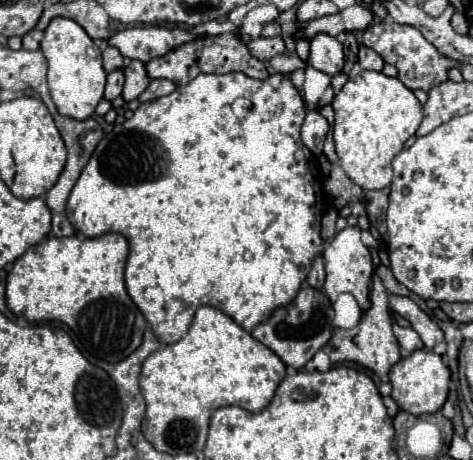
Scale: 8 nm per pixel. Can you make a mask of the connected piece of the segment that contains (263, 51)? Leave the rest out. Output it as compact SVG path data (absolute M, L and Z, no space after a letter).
M248 35L238 37L246 43L248 51L260 61L270 61L274 55L282 53L282 37L258 37L258 39L252 39Z

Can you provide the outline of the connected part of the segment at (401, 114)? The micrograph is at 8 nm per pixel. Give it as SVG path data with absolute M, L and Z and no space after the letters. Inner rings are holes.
M360 71L356 77L350 77L340 93L332 101L336 119L334 119L334 143L340 167L344 173L362 189L384 189L392 181L392 159L402 151L404 143L414 137L422 121L422 105L414 93L394 77L386 77L378 71Z

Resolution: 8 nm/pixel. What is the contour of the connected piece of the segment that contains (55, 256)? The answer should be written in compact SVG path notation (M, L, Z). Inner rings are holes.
M106 233L94 239L48 237L14 261L14 267L6 278L7 307L16 317L24 317L30 323L60 321L68 325L90 355L108 363L118 363L140 347L142 331L146 329L146 319L130 299L124 285L128 253L128 241L120 233Z

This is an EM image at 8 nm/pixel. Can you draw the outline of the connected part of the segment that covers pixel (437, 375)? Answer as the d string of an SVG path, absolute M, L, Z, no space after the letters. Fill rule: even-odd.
M412 351L408 357L400 359L392 371L390 371L390 383L392 383L392 399L398 403L400 409L412 413L412 415L426 415L436 413L448 397L448 385L450 385L450 369L442 361L442 355L434 351Z

